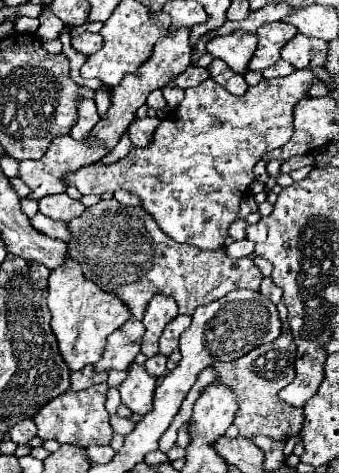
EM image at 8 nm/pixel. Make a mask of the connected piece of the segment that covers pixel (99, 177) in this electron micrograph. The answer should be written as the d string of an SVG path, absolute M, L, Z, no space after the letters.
M294 70L290 76L284 76L284 78L270 78L270 80L262 78L262 82L260 82L258 86L254 86L254 88L248 88L246 94L234 96L234 94L230 94L228 90L224 90L222 86L218 86L218 82L214 82L212 78L208 78L208 80L204 80L202 84L198 84L196 88L188 88L188 90L186 90L186 96L184 96L182 104L158 126L158 130L154 132L154 140L152 140L150 146L146 146L146 148L132 148L128 156L110 165L88 164L88 166L82 166L82 170L66 176L66 182L68 182L68 186L76 186L76 188L80 190L80 194L98 194L98 196L104 194L104 192L116 192L116 190L120 190L120 188L126 188L128 192L136 194L136 196L142 200L142 208L144 208L146 212L150 212L150 216L156 220L156 224L158 224L174 242L186 242L186 244L198 246L198 248L202 248L202 250L218 250L218 248L224 248L224 240L228 238L228 228L230 228L230 224L238 218L240 200L242 200L244 192L248 190L248 186L250 186L252 180L254 180L252 170L254 170L256 162L262 158L262 154L266 154L266 152L270 152L270 150L274 150L274 148L284 146L284 144L292 138L292 110L294 110L296 102L300 102L302 98L308 96L310 86L316 84L318 80L320 80L320 78L318 78L312 70Z

